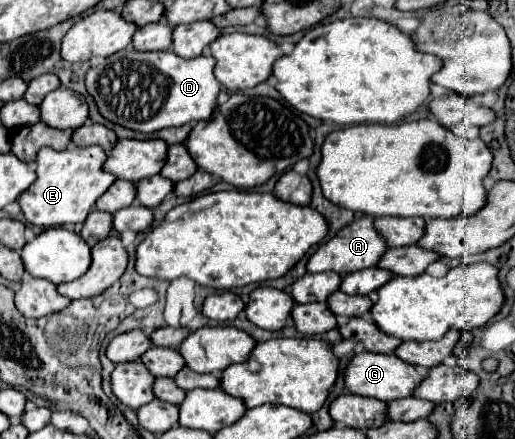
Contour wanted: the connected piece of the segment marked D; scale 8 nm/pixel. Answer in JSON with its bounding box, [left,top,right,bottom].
[85,48,221,132]

